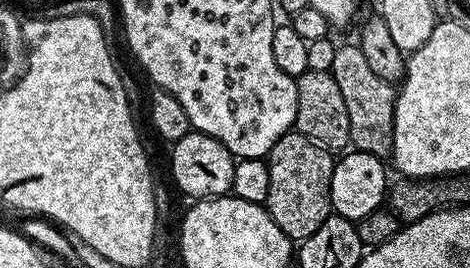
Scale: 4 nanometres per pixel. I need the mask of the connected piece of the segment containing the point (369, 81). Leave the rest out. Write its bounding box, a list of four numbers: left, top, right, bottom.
[331,44,397,159]

